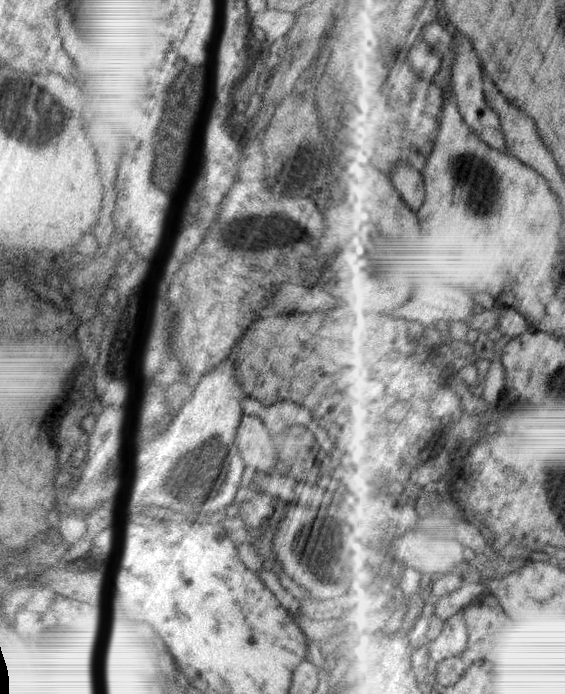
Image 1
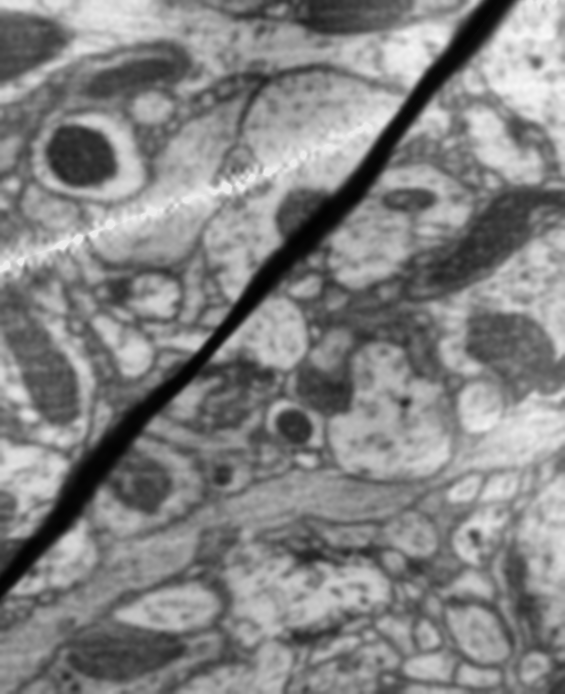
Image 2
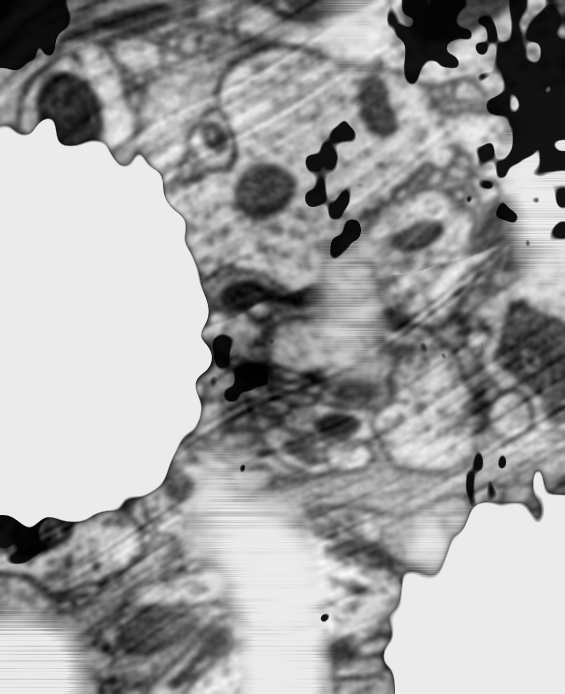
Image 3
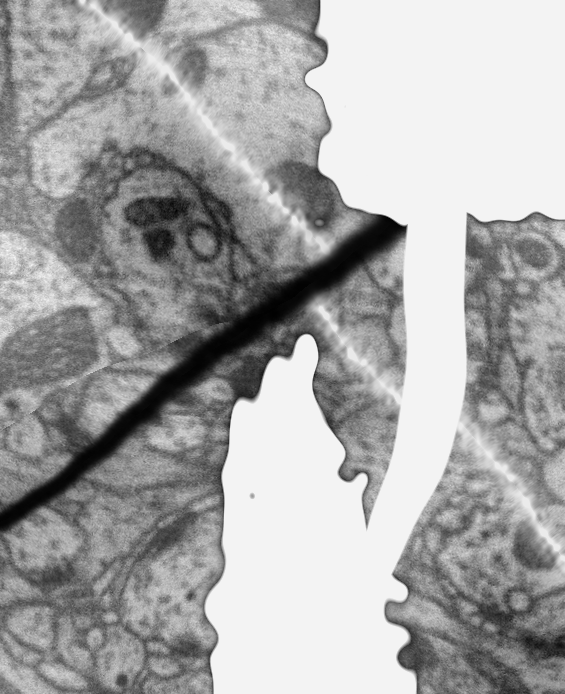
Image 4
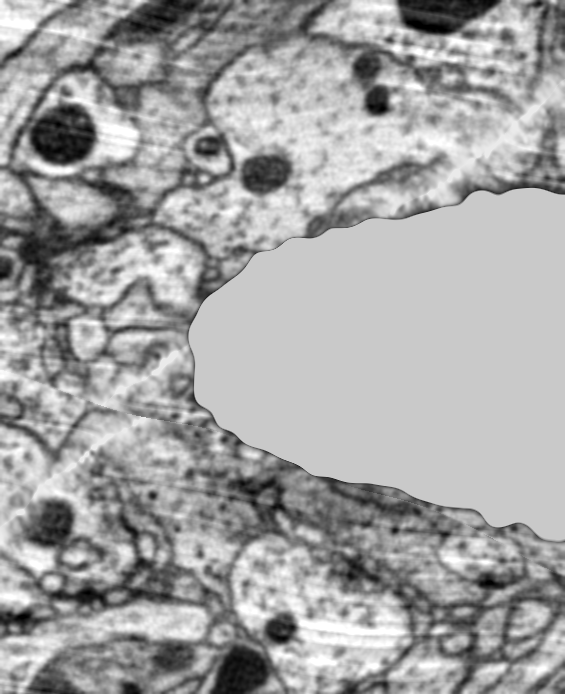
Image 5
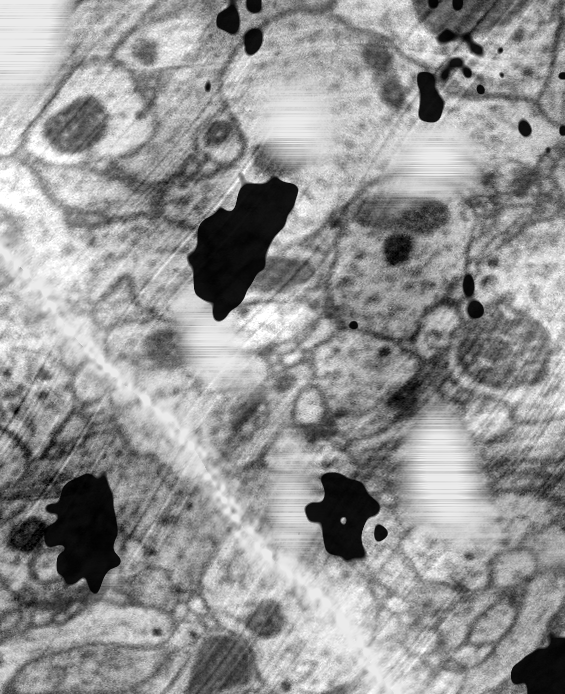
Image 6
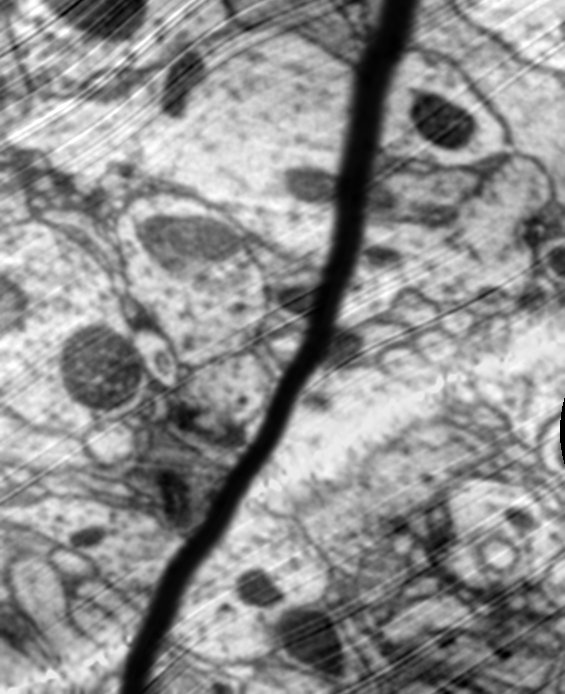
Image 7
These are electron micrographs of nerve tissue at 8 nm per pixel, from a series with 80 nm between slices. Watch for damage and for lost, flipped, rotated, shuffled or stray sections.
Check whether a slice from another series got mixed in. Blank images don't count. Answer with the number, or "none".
1

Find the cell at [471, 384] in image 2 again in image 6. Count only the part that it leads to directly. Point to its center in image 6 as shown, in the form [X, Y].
[487, 420]

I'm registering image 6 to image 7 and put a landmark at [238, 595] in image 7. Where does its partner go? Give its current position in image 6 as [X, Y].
[287, 629]

